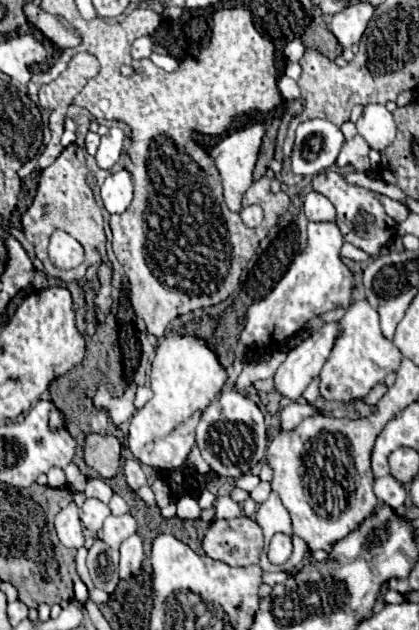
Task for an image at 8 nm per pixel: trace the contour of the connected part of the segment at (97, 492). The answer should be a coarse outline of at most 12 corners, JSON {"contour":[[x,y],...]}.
{"contour":[[90,478],[84,494],[108,504],[114,492],[104,480]]}

